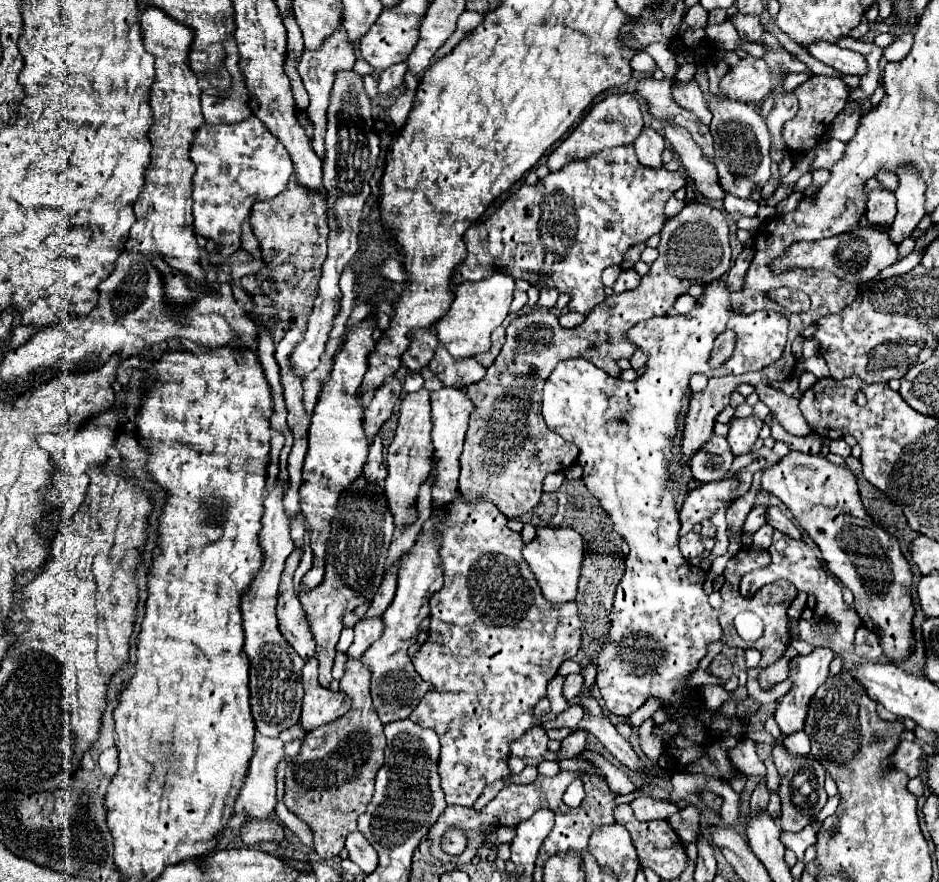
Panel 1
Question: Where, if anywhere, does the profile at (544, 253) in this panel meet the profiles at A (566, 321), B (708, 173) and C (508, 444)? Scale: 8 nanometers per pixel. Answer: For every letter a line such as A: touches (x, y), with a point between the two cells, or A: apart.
A: touches (578, 312)
B: touches (685, 173)
C: touches (596, 305)

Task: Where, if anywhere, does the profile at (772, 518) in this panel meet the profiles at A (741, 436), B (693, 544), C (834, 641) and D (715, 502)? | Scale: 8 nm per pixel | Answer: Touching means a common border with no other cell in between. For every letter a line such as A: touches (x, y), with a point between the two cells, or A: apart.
A: apart
B: apart
C: touches (789, 535)
D: apart

